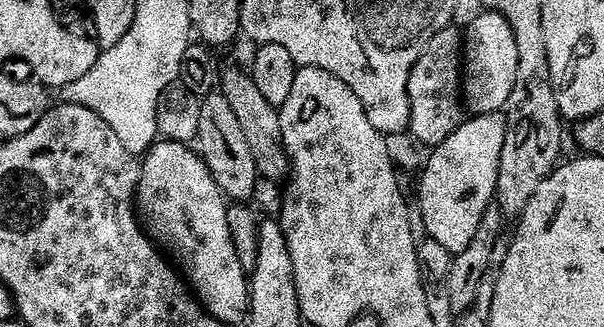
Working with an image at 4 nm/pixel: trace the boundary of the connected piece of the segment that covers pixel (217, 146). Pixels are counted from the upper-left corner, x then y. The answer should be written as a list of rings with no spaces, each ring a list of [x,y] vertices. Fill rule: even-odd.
[[[212,92],[202,97],[199,108],[199,136],[195,146],[226,199],[237,204],[248,203],[249,197],[257,190],[257,182],[259,183],[255,156],[251,156],[247,135],[243,132],[227,96],[220,92]]]

